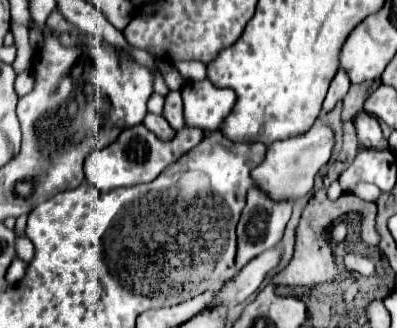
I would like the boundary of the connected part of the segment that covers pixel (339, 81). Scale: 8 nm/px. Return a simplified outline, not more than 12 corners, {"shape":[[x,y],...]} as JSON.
{"shape":[[338,72],[328,88],[322,112],[330,112],[344,100],[350,80]]}

